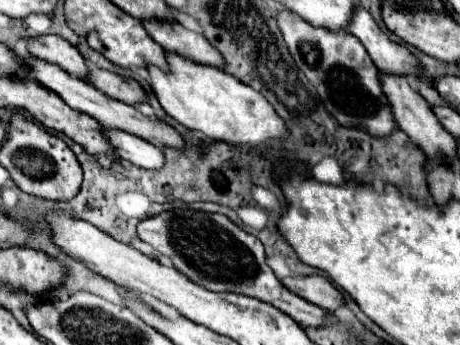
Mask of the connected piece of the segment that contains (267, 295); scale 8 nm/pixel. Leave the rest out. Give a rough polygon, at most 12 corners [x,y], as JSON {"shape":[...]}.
{"shape":[[176,208],[138,236],[206,290],[258,298],[310,328],[262,242],[224,214]]}

